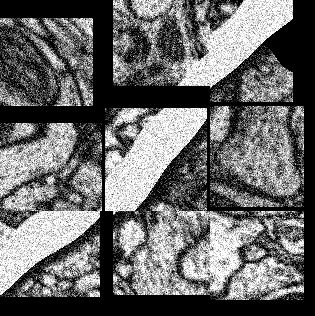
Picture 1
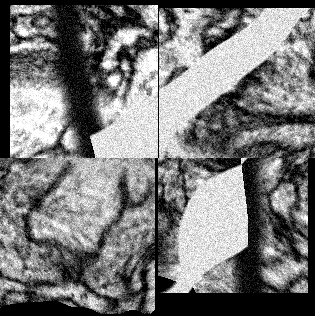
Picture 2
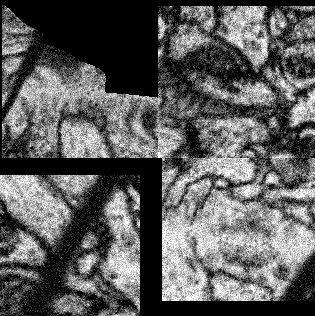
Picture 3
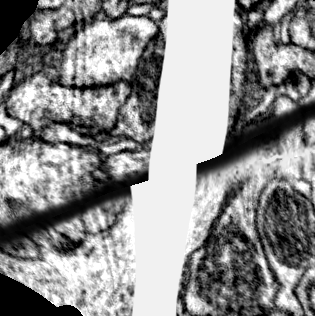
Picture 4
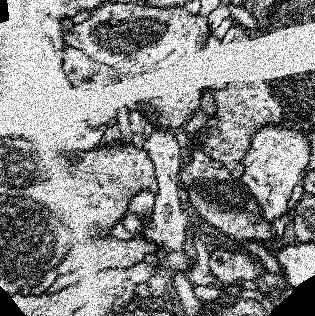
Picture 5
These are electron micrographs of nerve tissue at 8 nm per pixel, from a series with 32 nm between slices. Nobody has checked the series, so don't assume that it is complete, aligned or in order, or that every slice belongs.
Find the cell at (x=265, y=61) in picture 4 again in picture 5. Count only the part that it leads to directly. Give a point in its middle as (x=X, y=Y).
(x=227, y=266)

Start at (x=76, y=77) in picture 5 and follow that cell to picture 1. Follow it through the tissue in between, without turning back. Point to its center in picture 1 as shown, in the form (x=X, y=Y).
(x=27, y=200)

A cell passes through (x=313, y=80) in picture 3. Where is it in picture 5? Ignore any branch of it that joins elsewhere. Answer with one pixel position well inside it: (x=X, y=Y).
(x=314, y=214)

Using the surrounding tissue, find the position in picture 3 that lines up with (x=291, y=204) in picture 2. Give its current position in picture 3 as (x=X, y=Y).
(x=26, y=112)

